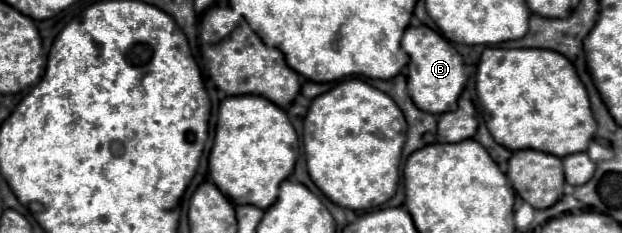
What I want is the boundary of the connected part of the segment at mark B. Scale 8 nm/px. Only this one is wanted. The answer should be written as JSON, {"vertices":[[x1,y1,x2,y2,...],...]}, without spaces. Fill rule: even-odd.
{"vertices":[[428,26,408,28,402,38,402,48,410,56,408,62,408,92,414,104,430,114,442,114,456,108,458,96,464,90,466,76,464,76,464,62,456,48,438,32]]}

